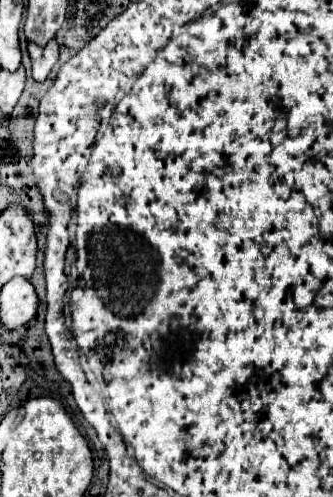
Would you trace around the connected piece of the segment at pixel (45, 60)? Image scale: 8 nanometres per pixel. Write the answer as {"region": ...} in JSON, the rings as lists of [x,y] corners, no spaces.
{"region":[[[53,39],[51,43],[47,43],[47,47],[39,47],[39,45],[33,45],[29,43],[29,57],[31,57],[31,69],[33,69],[33,79],[43,83],[53,65],[57,63],[59,59],[59,47],[57,47],[57,41]]]}

